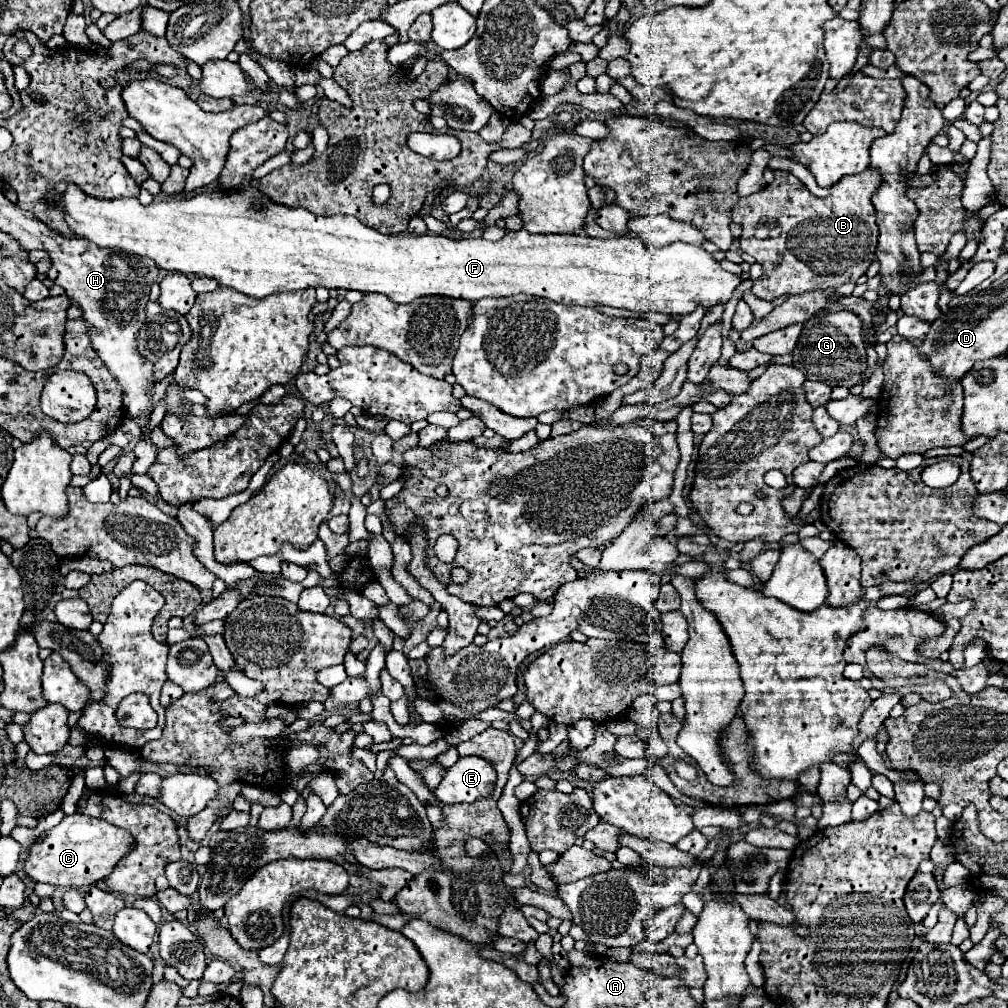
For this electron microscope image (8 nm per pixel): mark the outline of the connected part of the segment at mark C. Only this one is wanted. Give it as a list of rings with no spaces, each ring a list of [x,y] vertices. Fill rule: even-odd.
[[[73,813],[65,815],[57,827],[39,835],[39,839],[29,847],[23,867],[33,881],[65,887],[93,885],[111,873],[111,869],[129,851],[131,845],[133,839],[127,831],[103,819]]]

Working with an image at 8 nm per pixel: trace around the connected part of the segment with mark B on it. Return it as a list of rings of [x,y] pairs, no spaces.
[[[867,167],[859,175],[843,177],[841,181],[829,187],[829,197],[819,199],[813,193],[809,193],[807,187],[793,173],[775,171],[775,181],[771,185],[765,185],[761,191],[739,199],[737,205],[731,209],[731,219],[743,229],[745,243],[741,243],[741,249],[755,257],[755,261],[761,263],[765,271],[763,277],[753,283],[751,291],[761,299],[771,301],[785,293],[799,295],[815,289],[837,289],[847,281],[855,283],[875,261],[879,231],[875,225],[875,209],[871,197],[881,183],[881,171]]]

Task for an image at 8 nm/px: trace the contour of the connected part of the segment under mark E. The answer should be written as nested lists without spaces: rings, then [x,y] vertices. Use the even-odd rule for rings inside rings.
[[[461,757],[453,767],[447,769],[443,781],[435,789],[439,801],[453,803],[475,803],[493,795],[497,783],[497,771],[491,761],[483,757]]]

